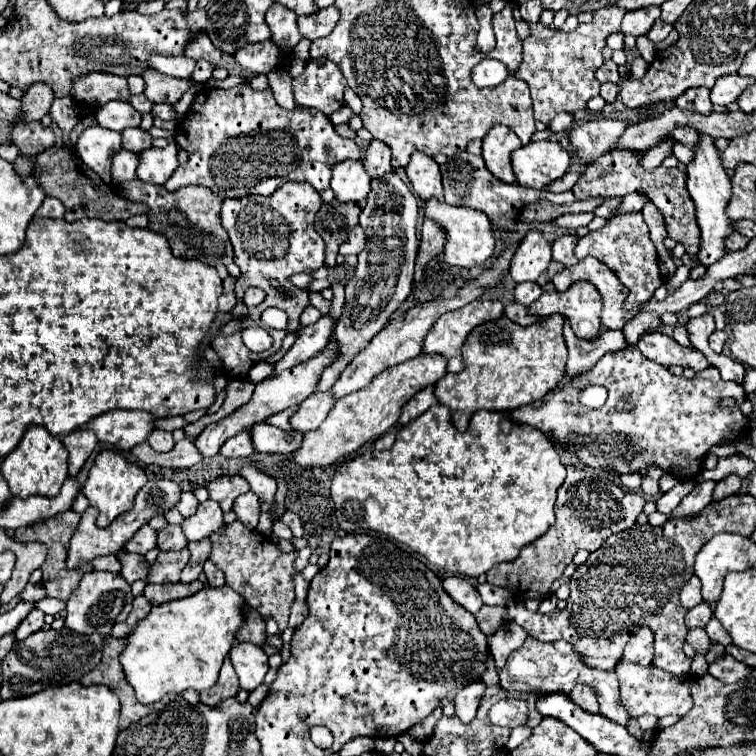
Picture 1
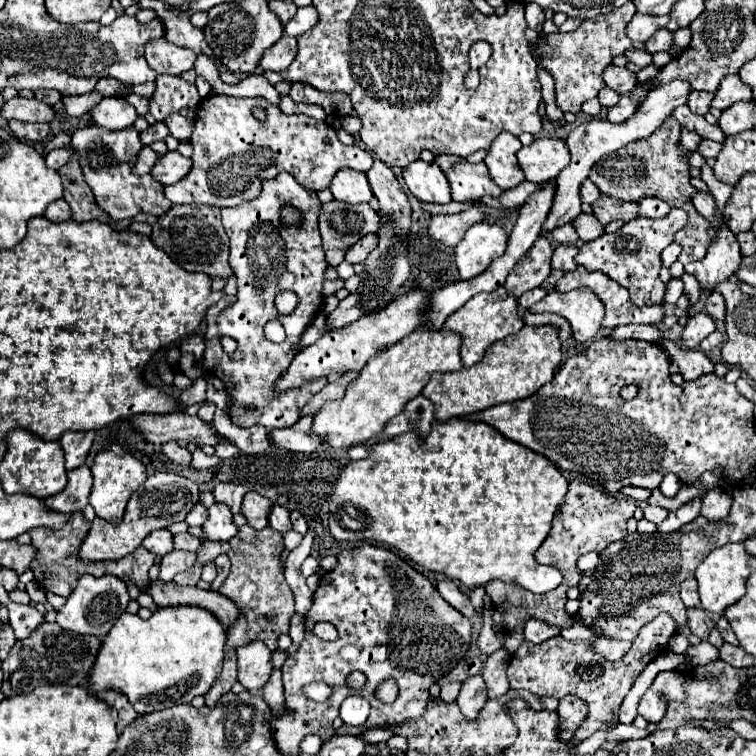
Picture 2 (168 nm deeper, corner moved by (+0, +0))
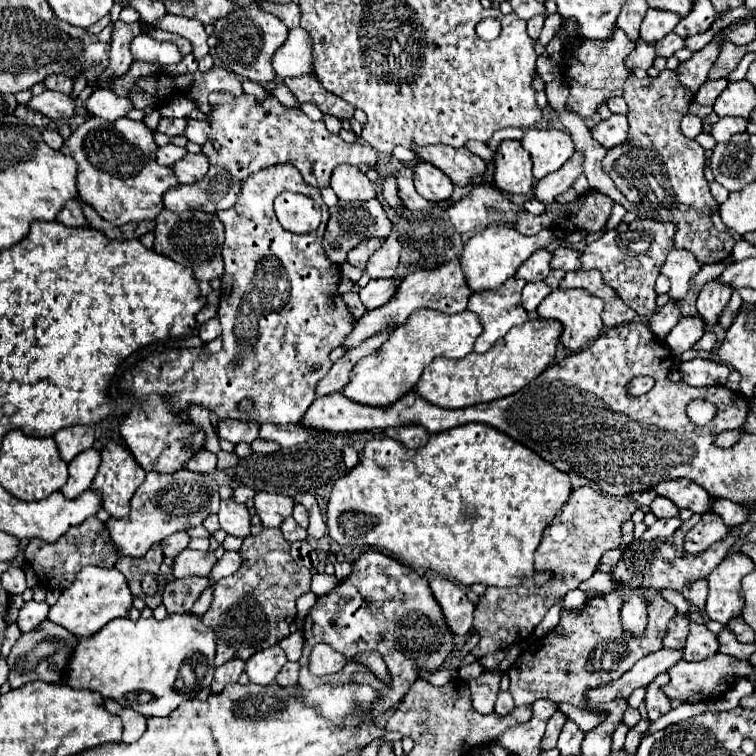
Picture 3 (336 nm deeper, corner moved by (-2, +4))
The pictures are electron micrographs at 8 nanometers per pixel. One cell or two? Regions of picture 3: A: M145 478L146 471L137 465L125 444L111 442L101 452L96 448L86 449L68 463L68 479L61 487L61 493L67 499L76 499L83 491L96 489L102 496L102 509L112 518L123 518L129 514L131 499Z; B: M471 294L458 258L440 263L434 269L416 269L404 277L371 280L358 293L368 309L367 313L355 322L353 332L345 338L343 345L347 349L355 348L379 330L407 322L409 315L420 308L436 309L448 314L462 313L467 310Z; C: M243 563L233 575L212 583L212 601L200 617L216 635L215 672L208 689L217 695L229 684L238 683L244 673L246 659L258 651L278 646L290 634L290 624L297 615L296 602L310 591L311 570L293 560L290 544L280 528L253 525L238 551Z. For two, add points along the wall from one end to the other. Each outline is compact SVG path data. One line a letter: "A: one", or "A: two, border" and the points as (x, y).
A: two, border (100, 452), (100, 461), (89, 485), (90, 487)
B: two, border (402, 277), (397, 290), (389, 300), (380, 306), (368, 310)
C: two, border (244, 662), (240, 658), (235, 657), (216, 668)

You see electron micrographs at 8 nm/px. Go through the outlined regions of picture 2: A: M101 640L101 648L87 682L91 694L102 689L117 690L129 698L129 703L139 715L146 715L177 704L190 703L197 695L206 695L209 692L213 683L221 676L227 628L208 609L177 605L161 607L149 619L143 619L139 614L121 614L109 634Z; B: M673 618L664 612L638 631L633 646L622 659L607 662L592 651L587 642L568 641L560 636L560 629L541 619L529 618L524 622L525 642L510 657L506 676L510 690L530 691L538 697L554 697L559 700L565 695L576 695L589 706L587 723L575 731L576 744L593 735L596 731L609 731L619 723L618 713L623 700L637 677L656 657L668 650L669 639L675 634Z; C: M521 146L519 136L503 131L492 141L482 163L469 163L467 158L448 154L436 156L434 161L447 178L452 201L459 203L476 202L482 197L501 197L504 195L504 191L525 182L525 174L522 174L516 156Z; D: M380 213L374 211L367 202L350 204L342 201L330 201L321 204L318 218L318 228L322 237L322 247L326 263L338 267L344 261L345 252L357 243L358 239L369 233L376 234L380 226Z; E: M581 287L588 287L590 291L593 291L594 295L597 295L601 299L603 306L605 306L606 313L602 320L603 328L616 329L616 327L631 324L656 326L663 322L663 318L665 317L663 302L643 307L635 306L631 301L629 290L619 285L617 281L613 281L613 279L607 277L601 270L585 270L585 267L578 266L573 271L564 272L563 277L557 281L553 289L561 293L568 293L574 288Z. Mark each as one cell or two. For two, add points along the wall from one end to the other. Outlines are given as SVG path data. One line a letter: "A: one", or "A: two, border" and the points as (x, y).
A: one
B: two, border (559, 636), (555, 635), (538, 643), (526, 640)
C: two, border (484, 162), (490, 178), (504, 190)
D: one
E: one

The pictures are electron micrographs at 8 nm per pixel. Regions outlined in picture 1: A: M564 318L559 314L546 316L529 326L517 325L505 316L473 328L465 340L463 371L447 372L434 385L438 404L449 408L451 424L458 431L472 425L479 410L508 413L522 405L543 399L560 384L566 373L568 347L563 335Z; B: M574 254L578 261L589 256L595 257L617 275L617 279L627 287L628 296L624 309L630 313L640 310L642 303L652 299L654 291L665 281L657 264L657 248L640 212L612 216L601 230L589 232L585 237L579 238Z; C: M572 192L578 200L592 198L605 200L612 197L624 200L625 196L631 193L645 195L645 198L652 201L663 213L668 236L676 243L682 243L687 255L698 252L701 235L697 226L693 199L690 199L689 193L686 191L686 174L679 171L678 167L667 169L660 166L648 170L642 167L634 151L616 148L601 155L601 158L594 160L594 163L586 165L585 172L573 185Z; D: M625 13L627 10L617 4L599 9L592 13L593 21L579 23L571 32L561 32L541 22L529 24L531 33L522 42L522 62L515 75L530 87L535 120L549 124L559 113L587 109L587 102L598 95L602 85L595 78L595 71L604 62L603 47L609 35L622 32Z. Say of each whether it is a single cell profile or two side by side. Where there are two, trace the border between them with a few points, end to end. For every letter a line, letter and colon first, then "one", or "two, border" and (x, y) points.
A: one
B: one
C: one
D: one

